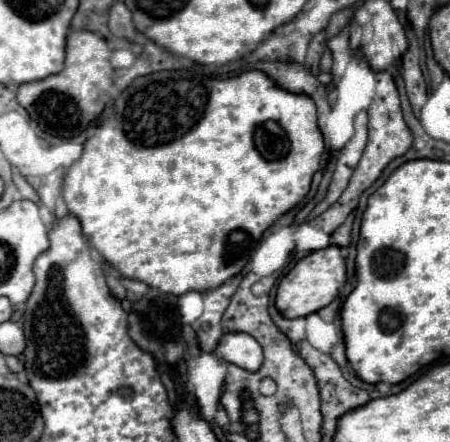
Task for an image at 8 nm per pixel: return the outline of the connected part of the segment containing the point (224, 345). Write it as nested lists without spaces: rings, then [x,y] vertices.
[[[225,334],[219,342],[217,354],[231,364],[237,364],[249,372],[257,372],[263,362],[263,350],[249,334]]]

